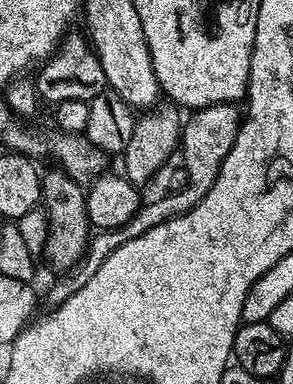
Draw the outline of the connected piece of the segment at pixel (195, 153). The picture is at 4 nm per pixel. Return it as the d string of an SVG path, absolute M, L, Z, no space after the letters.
M215 104L214 106L197 109L181 127L181 147L182 154L181 167L188 176L188 181L178 193L167 193L164 197L148 203L143 203L141 208L135 212L133 218L126 222L126 225L115 228L112 231L99 231L90 239L87 250L83 258L69 272L63 273L50 288L48 292L49 305L55 306L69 300L74 293L82 288L97 273L102 263L122 245L131 238L140 237L154 226L165 224L165 222L180 217L194 208L210 192L210 187L214 186L214 181L221 170L222 162L233 149L234 142L237 141L238 130L242 123L242 114L238 112L239 107L233 104Z

